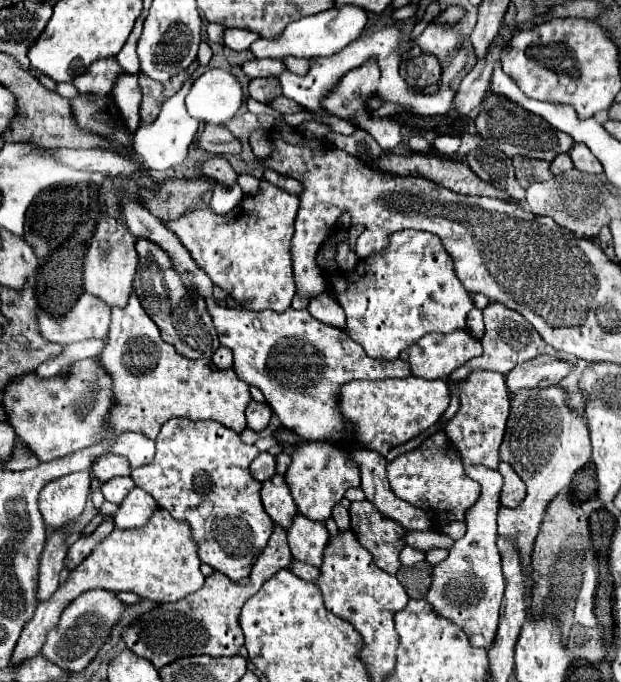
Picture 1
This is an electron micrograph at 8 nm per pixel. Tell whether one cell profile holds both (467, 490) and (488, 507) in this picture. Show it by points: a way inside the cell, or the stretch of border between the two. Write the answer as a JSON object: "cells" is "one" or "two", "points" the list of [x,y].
{"cells":"two","points":[[464,522],[466,511],[478,502],[482,494],[479,483],[466,475],[465,468]]}

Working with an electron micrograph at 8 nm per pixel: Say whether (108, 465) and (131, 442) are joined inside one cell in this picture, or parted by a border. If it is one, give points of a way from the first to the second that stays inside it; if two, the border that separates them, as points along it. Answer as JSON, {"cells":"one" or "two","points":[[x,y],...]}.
{"cells":"two","points":[[111,452],[113,452],[113,454],[116,455],[121,455],[122,457],[126,457],[126,459],[128,459],[128,461],[132,464],[133,468]]}

